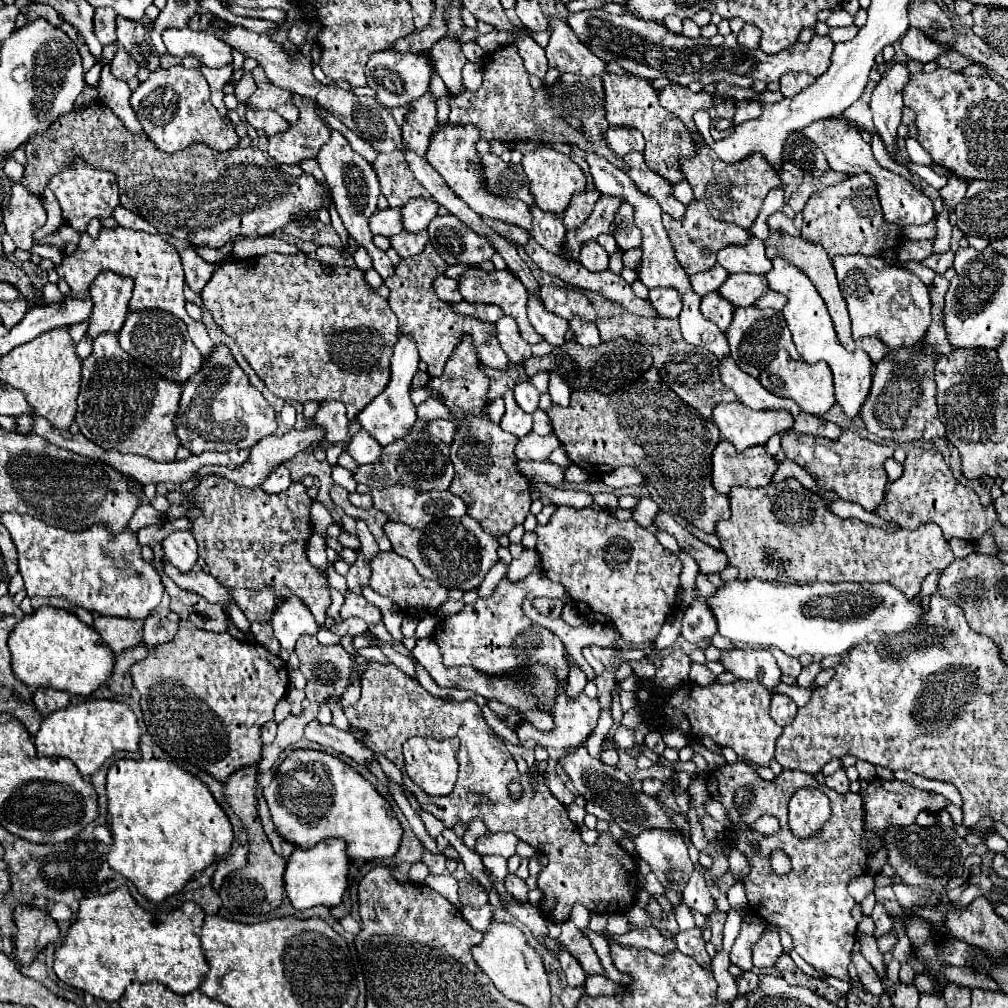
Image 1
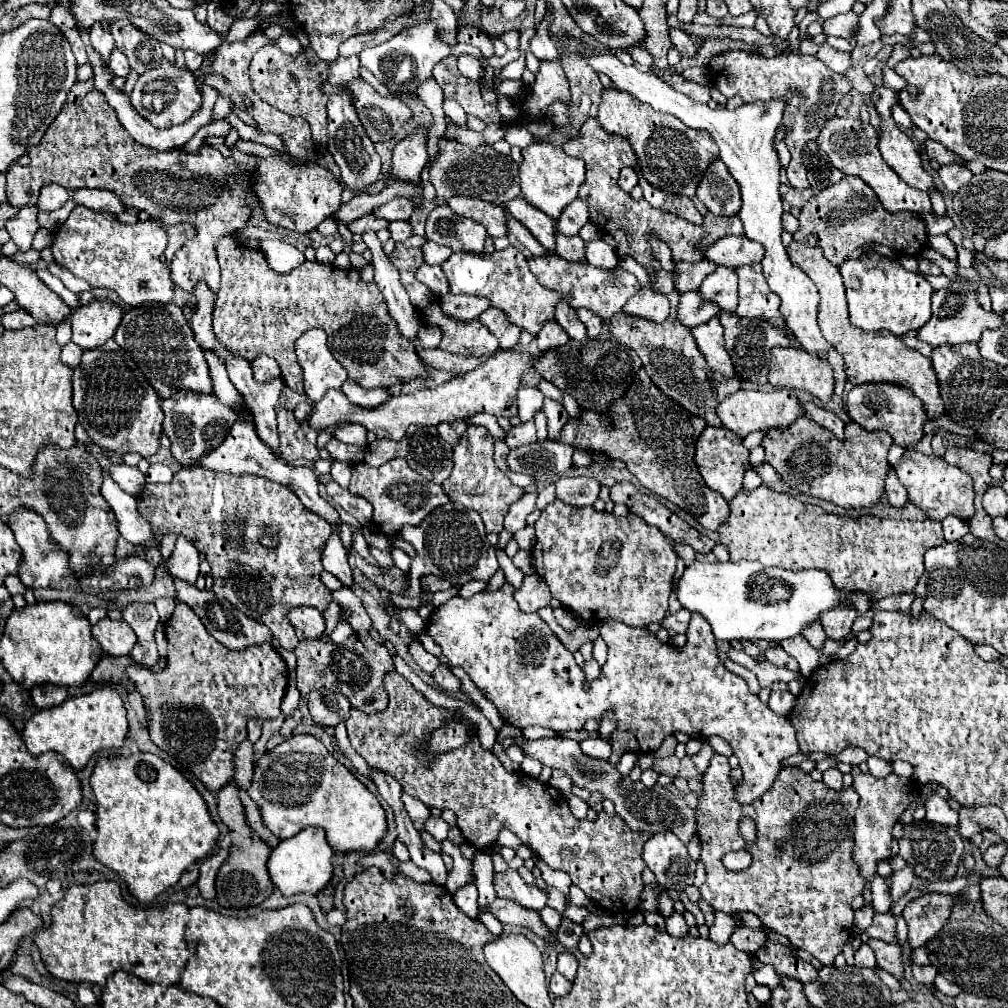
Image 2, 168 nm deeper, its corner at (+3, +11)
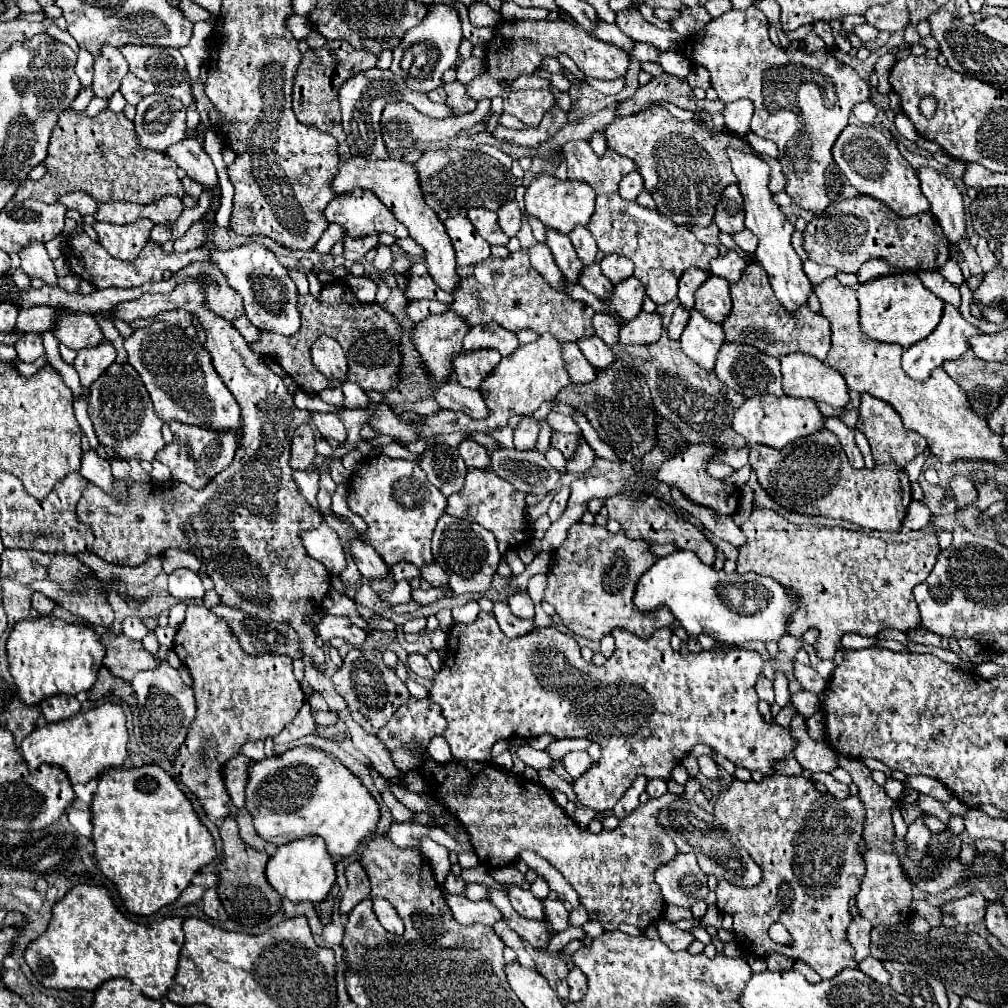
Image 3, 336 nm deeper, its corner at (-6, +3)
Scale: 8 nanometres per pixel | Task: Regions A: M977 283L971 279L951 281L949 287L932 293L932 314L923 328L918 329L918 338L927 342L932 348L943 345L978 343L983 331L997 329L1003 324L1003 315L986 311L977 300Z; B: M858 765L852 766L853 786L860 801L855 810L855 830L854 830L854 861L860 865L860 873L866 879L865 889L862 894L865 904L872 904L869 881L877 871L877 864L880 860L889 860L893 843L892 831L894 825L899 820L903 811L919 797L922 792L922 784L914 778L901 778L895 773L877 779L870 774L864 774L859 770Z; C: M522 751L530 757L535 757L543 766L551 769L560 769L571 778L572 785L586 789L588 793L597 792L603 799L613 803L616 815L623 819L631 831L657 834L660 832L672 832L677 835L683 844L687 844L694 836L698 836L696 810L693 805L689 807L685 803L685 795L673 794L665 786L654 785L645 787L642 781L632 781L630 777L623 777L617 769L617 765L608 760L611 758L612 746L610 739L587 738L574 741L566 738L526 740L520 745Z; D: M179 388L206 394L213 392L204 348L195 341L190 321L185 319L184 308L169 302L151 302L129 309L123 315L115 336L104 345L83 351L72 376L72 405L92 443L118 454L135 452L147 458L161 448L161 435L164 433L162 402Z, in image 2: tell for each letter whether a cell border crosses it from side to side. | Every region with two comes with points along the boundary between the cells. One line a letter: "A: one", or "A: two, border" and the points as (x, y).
A: one
B: one
C: two, border (580, 743), (581, 749), (585, 753), (607, 760)
D: two, border (112, 339), (137, 364), (163, 399)

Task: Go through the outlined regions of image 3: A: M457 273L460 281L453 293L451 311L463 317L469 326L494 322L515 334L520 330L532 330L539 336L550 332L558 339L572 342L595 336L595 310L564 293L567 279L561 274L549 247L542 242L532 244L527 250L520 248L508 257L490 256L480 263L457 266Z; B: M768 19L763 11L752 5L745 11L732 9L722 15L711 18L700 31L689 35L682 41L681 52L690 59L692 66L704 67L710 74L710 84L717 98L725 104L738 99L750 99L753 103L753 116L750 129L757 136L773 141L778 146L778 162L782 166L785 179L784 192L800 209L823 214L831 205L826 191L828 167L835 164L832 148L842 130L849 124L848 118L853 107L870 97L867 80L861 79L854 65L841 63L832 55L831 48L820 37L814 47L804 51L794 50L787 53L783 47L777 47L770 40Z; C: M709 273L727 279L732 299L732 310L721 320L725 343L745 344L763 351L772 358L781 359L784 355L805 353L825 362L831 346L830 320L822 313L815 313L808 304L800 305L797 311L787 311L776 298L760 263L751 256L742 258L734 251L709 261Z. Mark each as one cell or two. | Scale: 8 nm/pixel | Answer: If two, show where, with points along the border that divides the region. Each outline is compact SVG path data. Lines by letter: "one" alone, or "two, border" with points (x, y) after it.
A: two, border (527, 249), (528, 261), (531, 266), (552, 287), (563, 292)
B: one
C: two, border (752, 259), (743, 267), (740, 277), (735, 281), (729, 282)

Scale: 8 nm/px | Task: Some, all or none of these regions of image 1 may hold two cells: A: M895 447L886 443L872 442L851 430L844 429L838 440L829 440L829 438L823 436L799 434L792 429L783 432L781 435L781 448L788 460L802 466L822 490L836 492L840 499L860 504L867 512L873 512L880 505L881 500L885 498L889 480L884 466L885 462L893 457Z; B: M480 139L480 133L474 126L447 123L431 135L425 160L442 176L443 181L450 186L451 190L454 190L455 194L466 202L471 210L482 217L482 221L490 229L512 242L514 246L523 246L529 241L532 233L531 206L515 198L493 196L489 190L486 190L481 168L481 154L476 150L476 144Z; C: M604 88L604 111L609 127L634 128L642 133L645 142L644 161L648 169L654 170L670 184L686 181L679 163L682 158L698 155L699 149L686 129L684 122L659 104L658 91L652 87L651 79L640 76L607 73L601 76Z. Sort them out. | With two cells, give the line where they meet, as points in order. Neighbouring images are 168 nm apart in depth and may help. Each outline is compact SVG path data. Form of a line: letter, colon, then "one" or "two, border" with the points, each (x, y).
A: one
B: two, border (482, 218), (491, 217), (513, 223), (529, 234)
C: one

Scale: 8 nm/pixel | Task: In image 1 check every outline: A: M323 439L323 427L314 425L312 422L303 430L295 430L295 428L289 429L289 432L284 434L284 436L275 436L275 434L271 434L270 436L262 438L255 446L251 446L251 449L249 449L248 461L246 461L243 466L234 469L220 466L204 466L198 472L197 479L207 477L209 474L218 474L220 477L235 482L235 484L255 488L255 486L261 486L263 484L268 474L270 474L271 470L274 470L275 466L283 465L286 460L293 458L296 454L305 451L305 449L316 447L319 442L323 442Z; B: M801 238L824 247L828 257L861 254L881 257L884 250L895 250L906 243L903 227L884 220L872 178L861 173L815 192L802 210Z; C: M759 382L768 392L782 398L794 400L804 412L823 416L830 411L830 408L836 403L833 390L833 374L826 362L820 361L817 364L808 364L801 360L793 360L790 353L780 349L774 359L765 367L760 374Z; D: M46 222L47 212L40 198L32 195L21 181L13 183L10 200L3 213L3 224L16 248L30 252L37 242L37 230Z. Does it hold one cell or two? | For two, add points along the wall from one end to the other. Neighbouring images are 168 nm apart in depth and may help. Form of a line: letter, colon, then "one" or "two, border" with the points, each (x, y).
A: one
B: one
C: one
D: one

